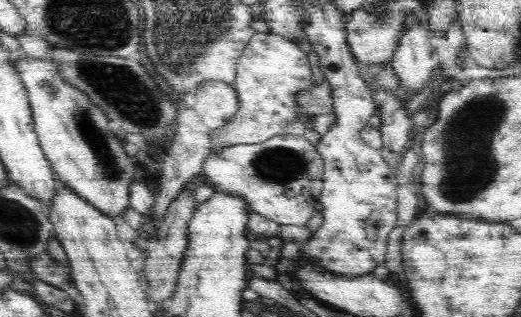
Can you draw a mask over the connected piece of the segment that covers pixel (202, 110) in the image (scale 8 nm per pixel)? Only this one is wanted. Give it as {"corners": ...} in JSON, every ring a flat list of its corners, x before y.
{"corners":[[205,81,195,89,194,95,196,99,192,108,211,134,221,130,237,113,238,95,231,83]]}

